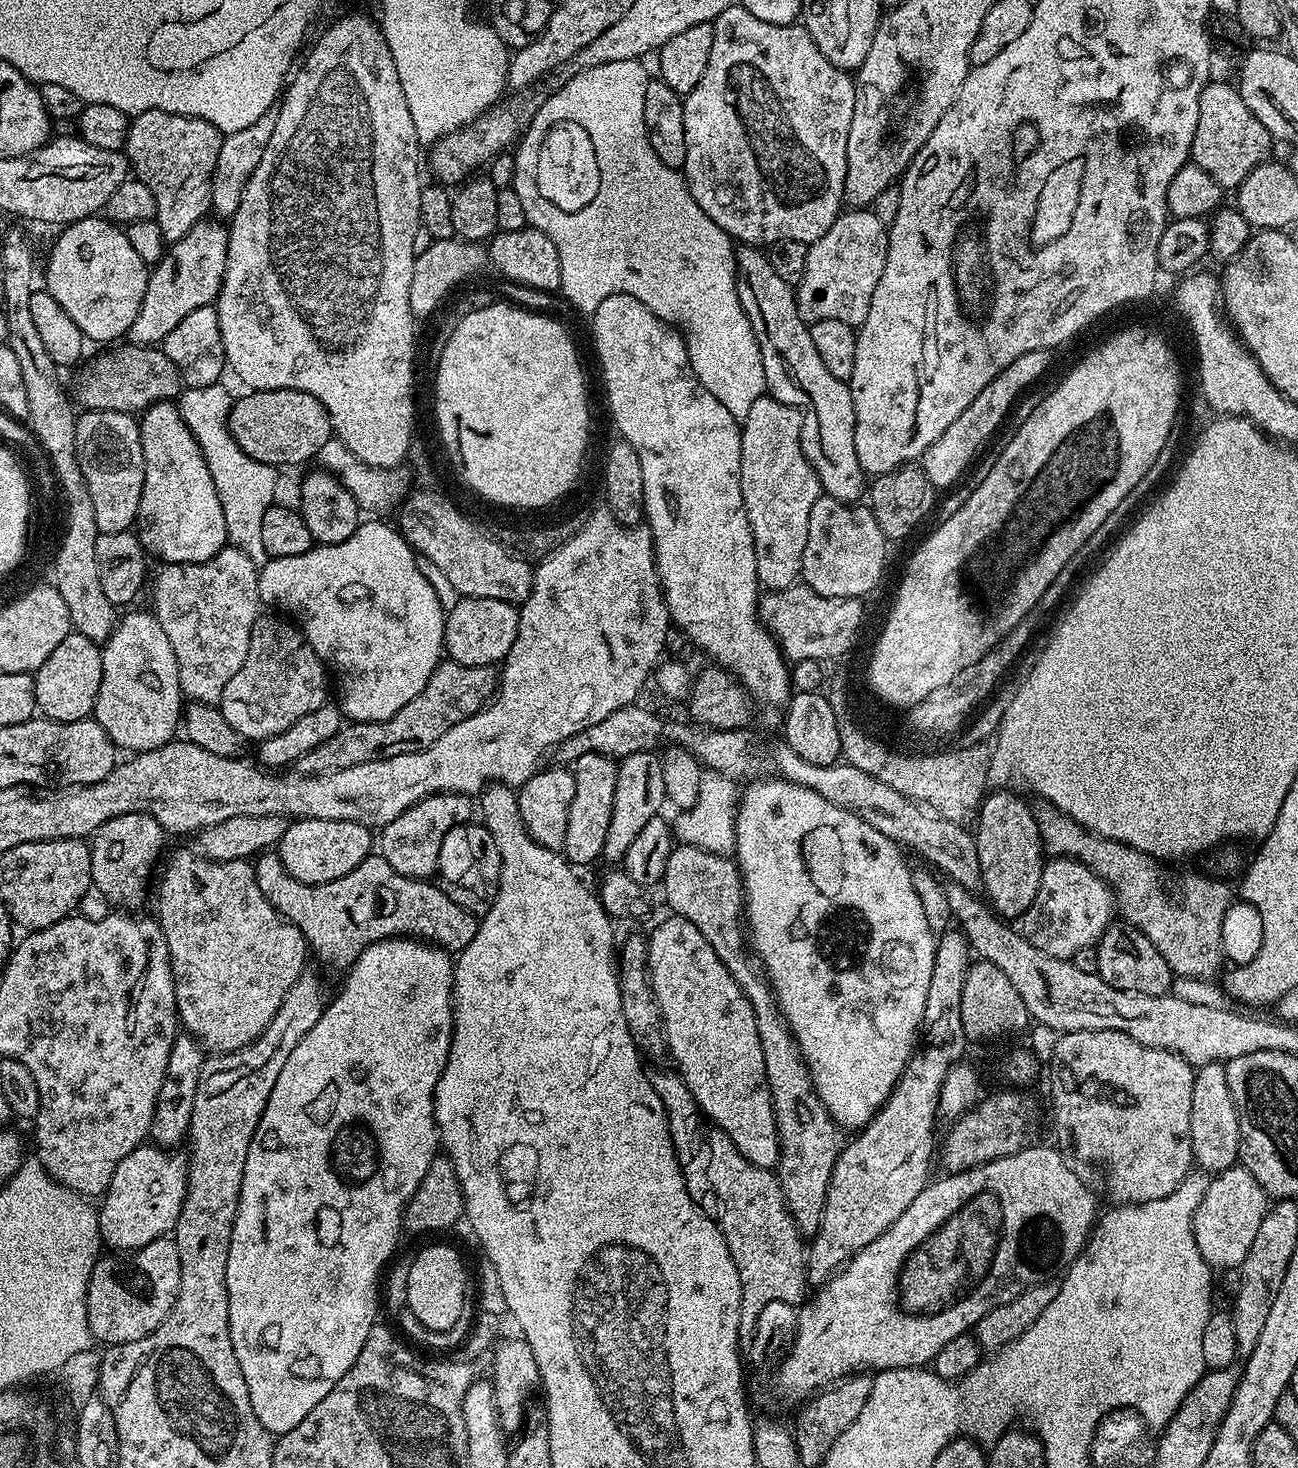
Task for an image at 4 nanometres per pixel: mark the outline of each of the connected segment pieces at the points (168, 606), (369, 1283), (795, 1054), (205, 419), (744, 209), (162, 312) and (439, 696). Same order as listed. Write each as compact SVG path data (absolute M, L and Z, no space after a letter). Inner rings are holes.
M225 546L206 562L164 564L161 569L152 588L151 607L174 649L180 691L189 701L219 705L226 682L246 662L250 634L262 612L258 567L242 550Z
M393 938L370 945L347 969L344 993L333 1000L331 997L322 1018L318 1018L302 1042L294 1046L286 1066L282 1066L282 1074L278 1074L278 1082L274 1082L274 1090L270 1090L266 1110L262 1110L262 1118L254 1130L254 1138L246 1154L238 1210L232 1223L230 1254L226 1258L228 1321L234 1358L238 1358L242 1378L246 1378L246 1390L250 1390L250 1406L264 1429L277 1437L294 1430L294 1426L298 1426L298 1422L302 1422L302 1418L306 1418L306 1414L310 1414L310 1410L314 1410L314 1406L318 1406L318 1402L322 1402L322 1398L338 1386L338 1378L354 1366L358 1354L362 1354L362 1346L366 1346L370 1330L378 1323L376 1311L382 1308L382 1273L397 1255L396 1243L404 1227L405 1205L410 1203L412 1195L426 1178L431 1160L438 1155L440 1134L432 1116L432 1102L434 1090L440 1085L442 1070L448 1066L450 1046L454 1043L453 967L453 957L445 949L420 938Z
M678 844L667 859L661 883L666 902L671 908L669 911L692 922L701 932L702 939L714 946L714 954L718 954L726 970L730 970L734 982L738 982L754 1010L758 1038L762 1038L762 1058L766 1062L764 1082L770 1090L780 1139L780 1161L774 1169L776 1181L780 1184L796 1227L805 1237L811 1238L822 1218L830 1174L840 1156L841 1133L812 1089L812 1079L804 1064L804 1056L780 1014L771 984L761 965L746 951L746 932L742 921L743 884L739 865L729 857L710 854L700 847Z
M217 382L206 387L183 389L178 398L178 407L183 420L190 426L195 440L199 442L203 457L206 458L207 469L214 480L216 492L224 492L228 484L248 484L248 480L256 480L256 552L260 556L268 556L262 541L262 521L266 510L275 501L278 486L277 467L258 462L250 458L228 432L228 416L232 405L232 397L223 383Z
M732 3L711 23L714 30L714 46L710 46L710 62L702 73L698 86L690 90L684 101L684 125L686 126L686 162L682 175L687 183L694 202L712 219L717 226L732 237L733 241L744 246L767 246L779 240L793 240L809 245L822 238L826 230L835 222L845 203L844 183L846 182L846 138L850 138L850 118L854 118L856 86L847 71L835 68L826 54L818 50L814 38L804 29L803 23L771 24L754 18L750 10Z
M216 218L199 220L186 238L171 245L148 273L146 298L138 310L138 318L134 318L126 334L127 343L132 346L163 345L166 334L170 334L190 310L212 304L224 284L227 253L228 230Z
M445 659L437 664L430 674L426 686L398 714L386 718L382 722L348 722L334 734L334 738L326 738L322 746L314 746L310 754L306 754L298 762L301 773L317 776L323 772L342 770L346 766L369 764L375 760L385 760L398 754L426 750L450 730L450 726L458 726L466 718L481 711L493 699L498 688L498 672L495 667L471 668Z

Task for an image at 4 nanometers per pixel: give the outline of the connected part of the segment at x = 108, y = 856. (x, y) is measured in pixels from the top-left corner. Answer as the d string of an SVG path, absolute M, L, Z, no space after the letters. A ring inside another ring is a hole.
M131 812L122 814L118 818L110 818L91 837L90 847L92 850L92 882L95 891L101 892L110 903L116 904L120 910L140 910L144 904L144 891L148 888L148 879L152 876L152 867L156 864L156 859L160 856L160 851L164 848L166 833L164 827L145 812Z

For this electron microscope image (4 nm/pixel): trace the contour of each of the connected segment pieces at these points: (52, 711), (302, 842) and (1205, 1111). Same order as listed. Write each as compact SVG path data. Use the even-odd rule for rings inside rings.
M75 630L51 652L35 672L36 707L41 717L58 722L89 719L95 713L98 686L102 686L102 648Z
M296 818L285 827L278 855L289 876L307 884L325 884L350 874L374 852L374 832L353 820L306 820Z
M1207 1064L1195 1069L1194 1090L1190 1090L1190 1146L1195 1167L1205 1174L1224 1172L1240 1158L1238 1112L1226 1086L1224 1064Z

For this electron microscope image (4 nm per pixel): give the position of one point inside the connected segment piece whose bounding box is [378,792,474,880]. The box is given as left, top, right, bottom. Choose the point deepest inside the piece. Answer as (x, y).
(411, 843)

